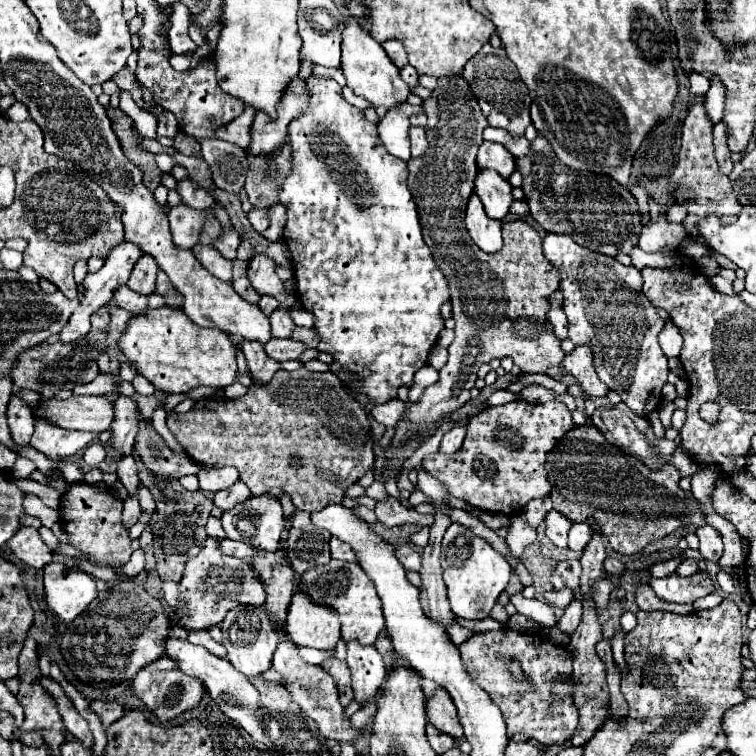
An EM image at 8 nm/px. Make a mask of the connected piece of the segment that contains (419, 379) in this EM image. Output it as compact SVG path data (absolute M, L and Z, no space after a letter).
M430 364L428 366L424 366L422 370L418 370L416 372L416 376L414 376L414 386L410 388L410 402L416 402L418 400L418 396L422 394L422 390L426 388L426 386L430 386L430 384L434 384L434 382L438 382L438 370L436 368L432 368Z

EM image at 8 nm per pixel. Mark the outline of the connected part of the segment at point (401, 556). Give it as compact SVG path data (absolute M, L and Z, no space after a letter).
M400 546L400 548L396 548L396 558L402 562L402 566L406 568L406 570L420 570L420 564L422 564L422 556L416 552L416 550L412 550L410 546Z

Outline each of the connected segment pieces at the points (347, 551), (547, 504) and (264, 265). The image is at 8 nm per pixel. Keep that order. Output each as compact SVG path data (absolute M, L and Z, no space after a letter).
M340 538L330 540L330 550L332 550L332 558L336 560L346 560L346 562L358 562L356 552L352 550L352 546L346 546L346 542L342 542Z
M550 496L538 498L538 500L534 500L534 502L530 502L530 504L526 506L526 520L530 522L530 526L536 528L536 526L544 520L544 514L546 514L548 510L552 510L552 500L550 500Z
M258 254L250 262L250 268L248 268L248 280L250 280L250 284L254 286L254 290L260 296L268 294L268 296L274 296L284 306L294 306L294 302L292 302L294 296L286 290L284 282L276 276L274 268L276 268L276 264L268 256Z

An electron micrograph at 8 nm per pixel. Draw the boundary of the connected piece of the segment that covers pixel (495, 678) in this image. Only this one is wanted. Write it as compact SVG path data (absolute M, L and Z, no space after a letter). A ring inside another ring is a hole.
M504 626L494 632L472 636L464 644L460 644L460 654L466 672L470 674L470 678L474 678L474 684L488 692L490 700L502 710L508 734L528 732L540 744L548 746L564 746L574 736L578 724L578 708L574 706L572 696L558 698L552 692L552 684L556 680L568 680L572 676L572 656L564 646L552 644L542 634L514 632L512 628ZM506 658L516 660L522 666L526 682L536 684L536 688L516 686L508 672L510 668L506 666Z

